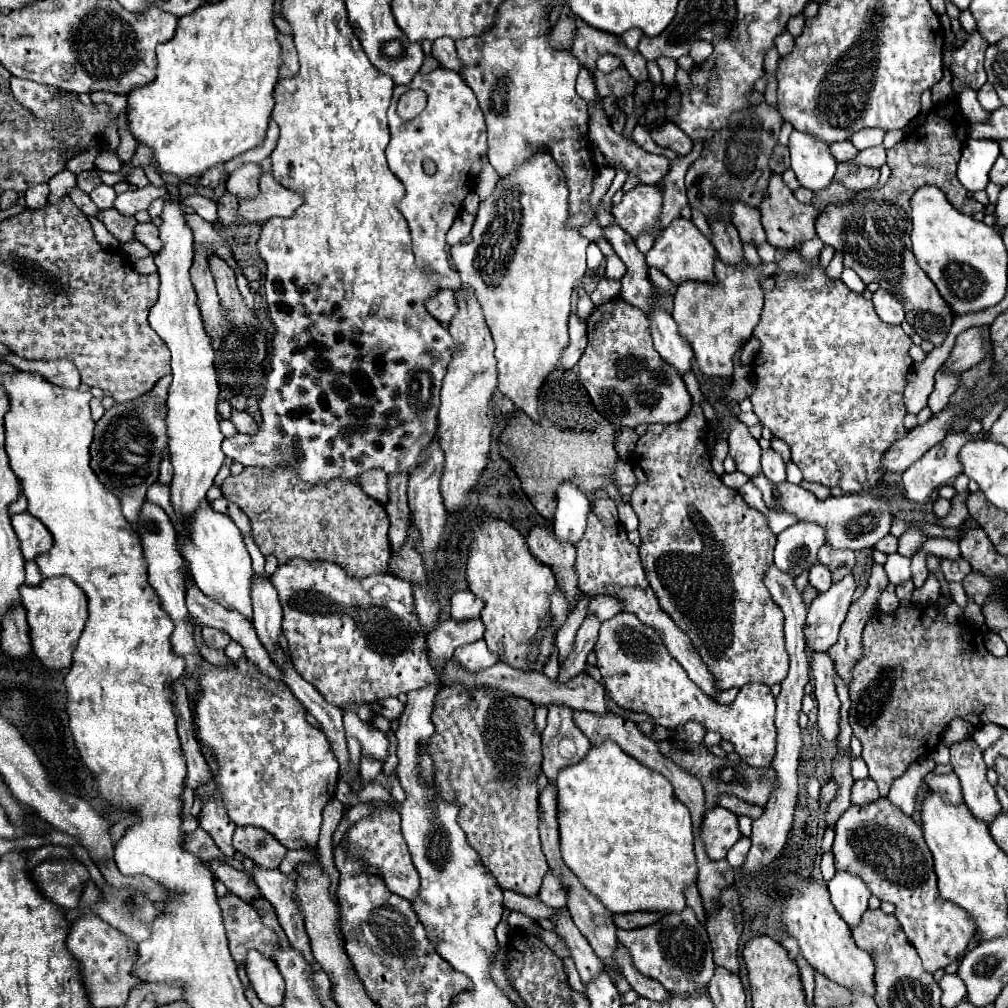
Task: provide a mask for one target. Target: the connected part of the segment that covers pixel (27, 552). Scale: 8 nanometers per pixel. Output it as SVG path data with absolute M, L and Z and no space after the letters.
M29 512L11 516L11 524L21 542L21 552L25 556L25 560L33 560L35 556L39 556L51 548L51 544L53 544L51 532L43 526L41 520L31 516Z

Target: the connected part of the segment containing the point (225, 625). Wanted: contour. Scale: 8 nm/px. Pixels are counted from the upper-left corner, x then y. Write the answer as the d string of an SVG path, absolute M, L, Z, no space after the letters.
M193 580L187 586L185 596L187 596L187 610L197 620L199 626L213 626L213 628L225 630L235 642L239 642L245 648L245 654L249 656L249 660L259 664L261 672L265 672L273 680L281 680L281 674L277 672L277 666L271 662L263 644L259 642L253 624L245 620L241 612L225 608L217 600L205 596L197 588L197 584L193 584Z

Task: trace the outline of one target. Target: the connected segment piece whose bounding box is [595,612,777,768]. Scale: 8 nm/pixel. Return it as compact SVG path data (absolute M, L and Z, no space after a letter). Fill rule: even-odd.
M623 612L601 624L595 654L597 666L605 680L605 688L621 708L645 712L655 720L655 724L661 724L665 728L677 728L689 720L699 720L705 724L707 730L719 732L723 740L733 742L735 752L749 766L759 768L771 764L776 751L777 733L774 724L776 703L769 686L749 682L739 690L733 704L719 706L713 698L703 694L697 684L685 680L685 670L675 658L671 658L657 632L645 628L645 624L637 620L637 616L629 616ZM627 634L633 636L629 648L623 642Z

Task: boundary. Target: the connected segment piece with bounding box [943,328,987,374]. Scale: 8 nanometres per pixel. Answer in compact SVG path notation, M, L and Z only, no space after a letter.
M969 328L963 334L957 336L957 342L945 360L945 372L959 374L971 366L975 366L979 360L983 360L987 354L983 342L979 344L979 328Z

